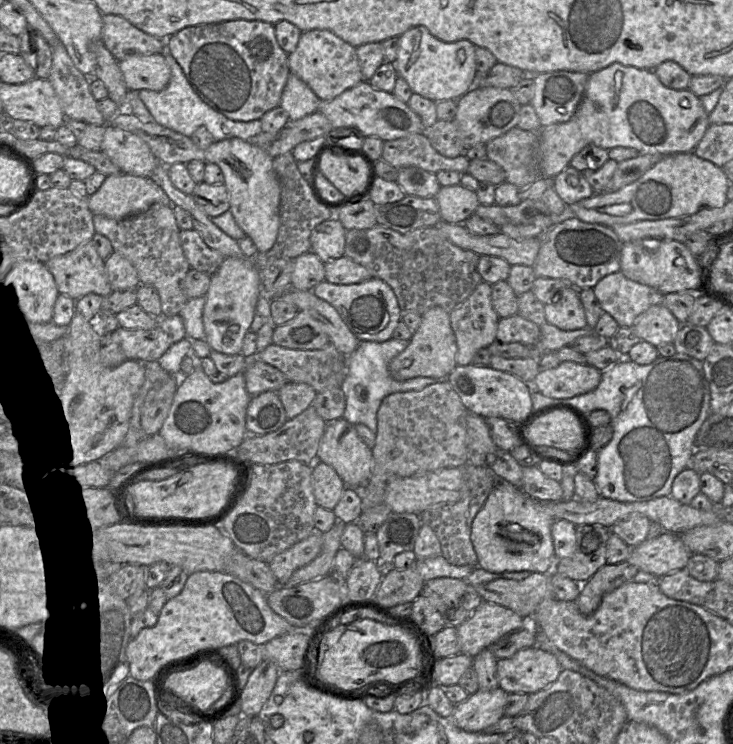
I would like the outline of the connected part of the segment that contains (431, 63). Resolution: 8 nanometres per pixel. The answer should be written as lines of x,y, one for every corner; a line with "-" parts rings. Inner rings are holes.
424,26
410,28
399,37
393,64
397,75
408,83
413,93
434,102
458,100
470,90
477,72
475,46
470,41
443,42

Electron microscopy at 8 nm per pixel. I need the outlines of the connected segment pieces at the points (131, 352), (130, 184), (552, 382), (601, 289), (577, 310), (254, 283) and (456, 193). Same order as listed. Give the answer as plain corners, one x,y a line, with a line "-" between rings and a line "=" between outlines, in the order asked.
178,314
158,317
155,327
149,330
118,327
111,336
121,346
126,359
157,361
173,344
186,337
186,330
=
118,173
105,178
99,189
87,197
88,208
93,215
120,220
148,210
153,204
171,205
171,200
151,177
139,177
=
565,361
556,368
541,369
529,385
547,397
567,399
594,390
601,378
602,371
594,366
=
620,271
603,277
593,290
602,310
610,314
620,327
632,327
639,315
653,305
663,304
664,298
661,292
628,279
=
568,287
559,292
556,298
544,307
546,322
564,331
587,327
579,290
=
227,257
211,275
203,309
205,340
212,350
235,355
242,352
243,340
256,314
257,301
262,294
259,271
252,260
=
462,185
441,186
435,196
442,221
464,224
480,206
476,191

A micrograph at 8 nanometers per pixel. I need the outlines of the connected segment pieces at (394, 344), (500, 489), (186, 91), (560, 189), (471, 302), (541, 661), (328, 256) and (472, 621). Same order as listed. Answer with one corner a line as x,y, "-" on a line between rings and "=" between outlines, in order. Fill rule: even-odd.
389,339
385,342
360,342
356,350
348,356
348,374
340,389
345,395
346,407
343,418
353,425
364,424
374,434
377,432
377,412
382,400
392,393
422,390
428,385
447,381
430,377
415,377
404,381
393,379
389,373
391,360
403,352
410,341
=
500,481
472,522
471,541
478,567
493,573
550,573
555,565
551,535
555,520
547,503
528,496
510,482
=
167,49
163,50
163,55
171,72
167,86
161,91
137,91
140,100
144,103
155,122
188,137
190,137
198,127
205,127
215,142
229,138
248,140
262,131
259,119
235,121
227,118
204,103
193,91
181,67
=
570,165
554,177
553,188
567,206
595,194
583,173
=
482,281
463,303
449,313
456,337
458,366
471,364
477,351
497,341
500,318
492,306
491,294
492,285
=
535,646
497,661
499,687
509,694
536,693
555,682
562,671
552,653
=
333,216
318,224
310,236
311,251
325,264
344,256
346,229
=
483,601
457,628
461,653
475,657
498,640
528,625
509,608

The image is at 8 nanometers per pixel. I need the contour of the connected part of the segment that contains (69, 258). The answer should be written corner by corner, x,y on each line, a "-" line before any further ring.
91,241
81,243
72,251
53,257
44,264
53,276
58,292
71,299
77,299
88,293
105,297
112,291
105,272
104,260
97,254

